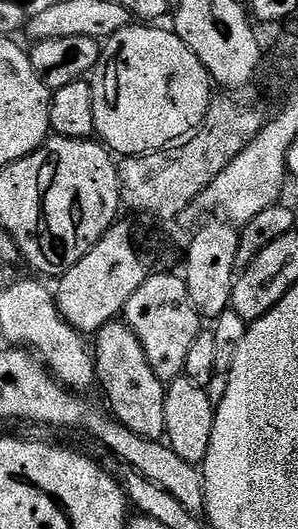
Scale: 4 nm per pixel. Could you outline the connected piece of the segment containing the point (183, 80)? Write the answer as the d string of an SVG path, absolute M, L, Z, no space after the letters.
M131 24L105 39L92 71L94 132L107 150L118 156L150 154L177 144L198 129L210 107L212 79L173 29L157 30L154 24Z

